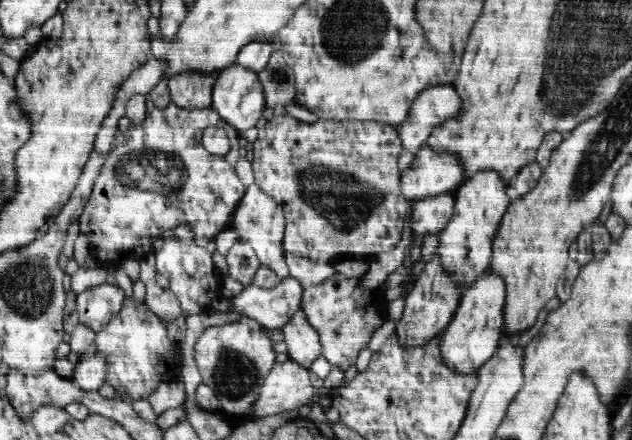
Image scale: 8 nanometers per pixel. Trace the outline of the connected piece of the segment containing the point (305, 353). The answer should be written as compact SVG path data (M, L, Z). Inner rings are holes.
M299 306L299 310L281 330L284 336L283 342L287 345L287 360L310 369L313 362L319 358L322 346L318 332L309 324L302 306Z

